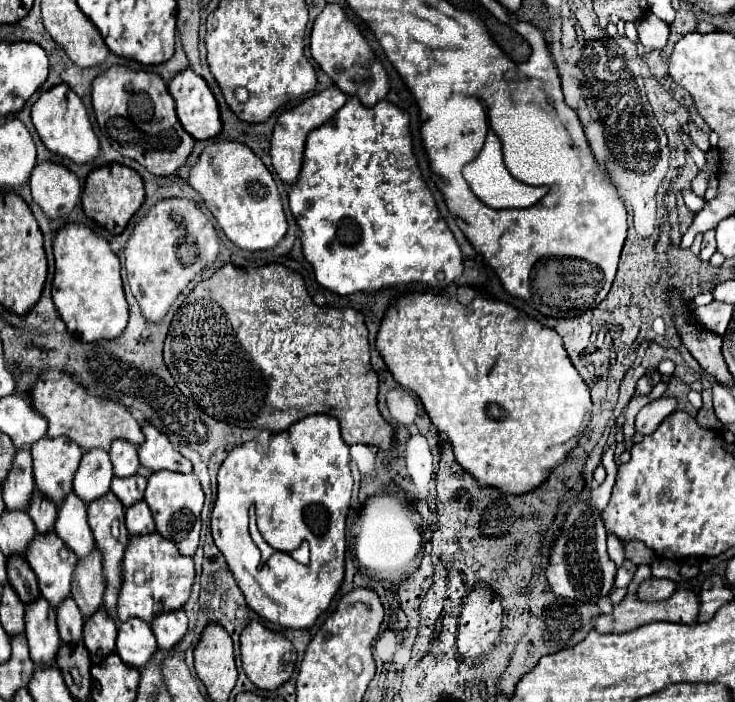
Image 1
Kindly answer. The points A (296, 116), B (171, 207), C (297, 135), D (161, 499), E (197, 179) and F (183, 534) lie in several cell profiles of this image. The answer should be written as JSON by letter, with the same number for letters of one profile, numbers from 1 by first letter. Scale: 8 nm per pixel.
{"A":1,"B":2,"C":1,"D":3,"E":4,"F":3}

